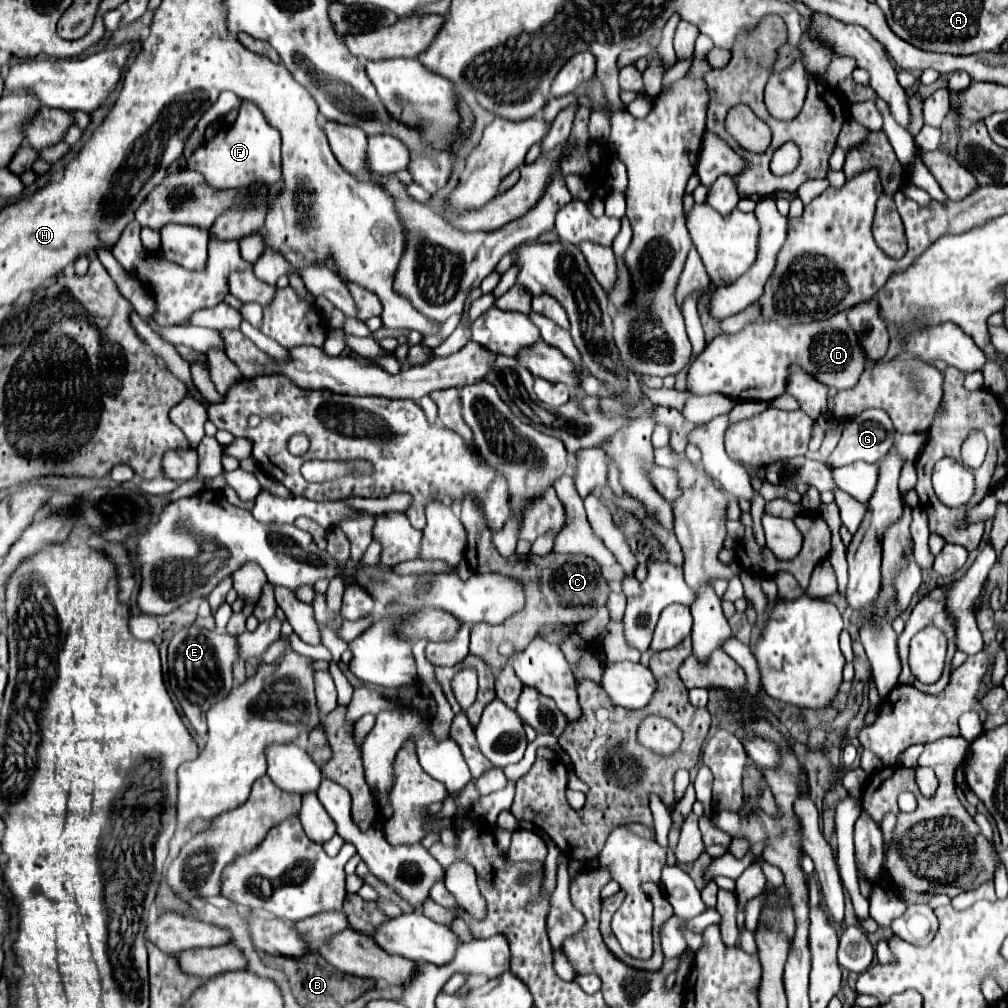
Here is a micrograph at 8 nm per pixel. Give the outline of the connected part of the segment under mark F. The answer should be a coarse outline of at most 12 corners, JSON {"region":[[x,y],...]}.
{"region":[[254,103],[188,167],[214,189],[280,181],[280,133]]}

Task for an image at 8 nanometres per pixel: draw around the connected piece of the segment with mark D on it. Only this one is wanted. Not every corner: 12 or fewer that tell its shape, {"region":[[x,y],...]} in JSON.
{"region":[[846,321],[718,335],[686,373],[690,395],[772,401],[790,363],[838,391],[866,367]]}

